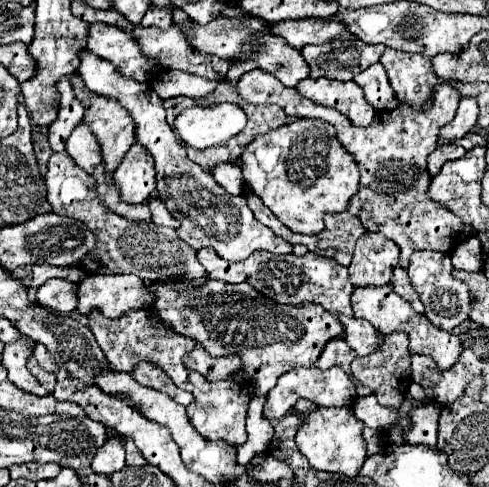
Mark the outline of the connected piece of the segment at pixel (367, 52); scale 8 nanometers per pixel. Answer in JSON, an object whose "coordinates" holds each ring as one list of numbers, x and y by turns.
{"coordinates":[[345,33,343,39,337,37,331,43,307,45,301,49,311,67,311,79,329,77,341,81,349,81,369,65,377,63,383,51,383,45,367,45,349,33]]}

